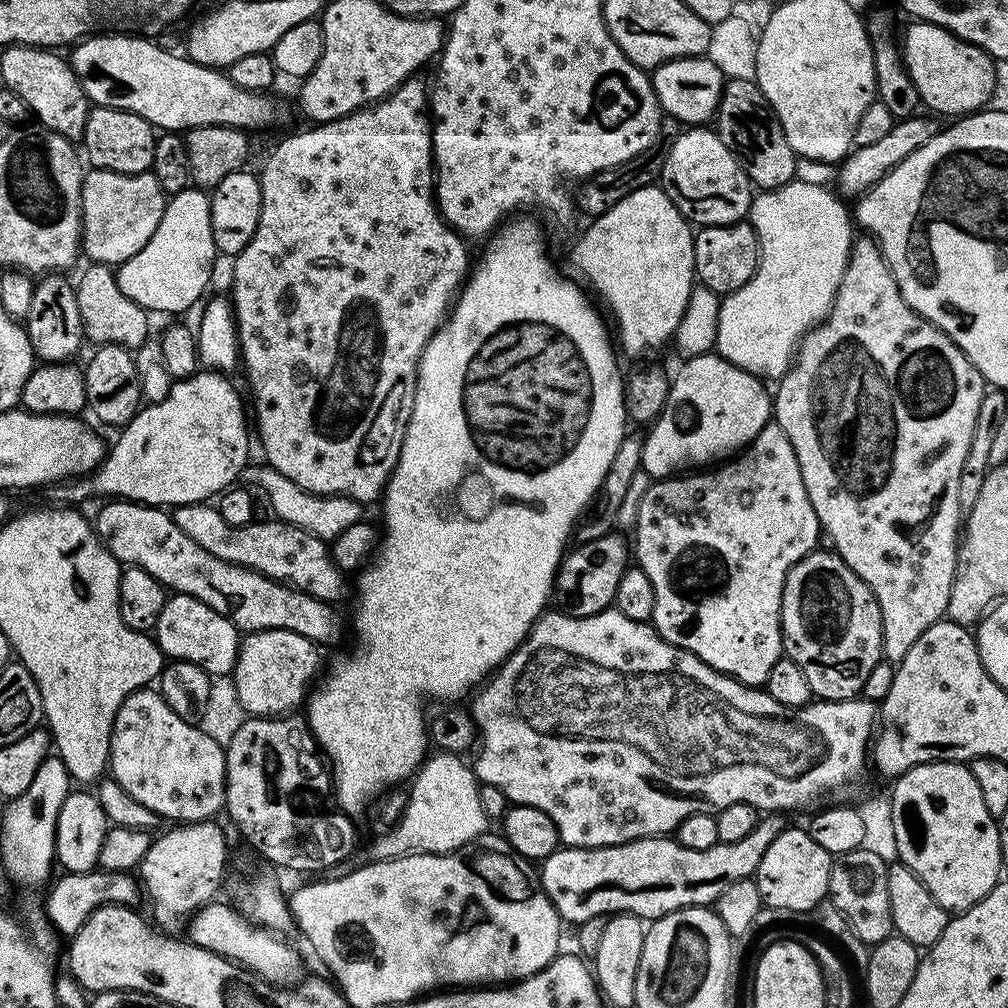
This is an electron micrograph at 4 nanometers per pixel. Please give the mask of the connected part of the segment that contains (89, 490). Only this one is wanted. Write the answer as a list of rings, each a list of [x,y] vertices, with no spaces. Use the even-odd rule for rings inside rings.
[[[198,370],[192,376],[187,376],[185,380],[175,381],[170,390],[170,394],[157,404],[150,404],[141,407],[136,417],[123,425],[119,429],[120,437],[116,440],[116,445],[107,449],[104,462],[95,472],[83,477],[73,479],[71,482],[60,482],[51,489],[53,501],[59,502],[64,506],[80,506],[83,500],[88,500],[91,496],[108,496],[104,498],[119,498],[138,504],[147,504],[149,506],[175,506],[178,504],[203,504],[219,497],[225,490],[233,487],[237,483],[236,475],[244,468],[244,463],[248,460],[248,428],[250,432],[250,420],[244,417],[244,404],[240,401],[240,396],[236,393],[236,388],[227,380],[229,378],[223,371]]]

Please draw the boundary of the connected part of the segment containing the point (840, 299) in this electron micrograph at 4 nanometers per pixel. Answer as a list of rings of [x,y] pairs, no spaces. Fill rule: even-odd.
[[[871,238],[864,239],[857,239],[852,245],[852,253],[848,256],[848,265],[832,308],[828,311],[827,320],[805,334],[794,353],[787,376],[779,377],[777,384],[780,385],[777,386],[776,392],[774,388],[774,423],[782,426],[782,430],[786,430],[786,438],[790,438],[794,454],[798,454],[802,482],[806,482],[806,494],[810,494],[810,502],[814,506],[814,514],[818,518],[823,535],[832,539],[831,547],[836,555],[846,562],[846,566],[854,570],[854,574],[858,574],[858,578],[862,578],[862,582],[866,582],[866,586],[878,602],[878,610],[882,614],[883,659],[898,662],[906,658],[910,646],[914,646],[914,642],[918,642],[918,638],[922,638],[922,634],[926,634],[930,626],[945,619],[948,610],[950,590],[956,573],[958,541],[962,536],[958,478],[962,478],[966,454],[974,438],[978,410],[982,406],[982,398],[986,391],[986,381],[980,371],[972,365],[970,358],[962,354],[962,350],[945,332],[938,330],[929,320],[923,320],[906,302],[906,298],[902,298],[898,282],[886,258],[880,252],[879,244]]]

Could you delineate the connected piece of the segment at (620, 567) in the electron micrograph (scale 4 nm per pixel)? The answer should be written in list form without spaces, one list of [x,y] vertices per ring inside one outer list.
[[[613,534],[594,542],[577,543],[575,547],[560,561],[556,572],[555,603],[560,603],[557,605],[569,616],[593,616],[609,611],[616,602],[618,582],[630,567],[629,541],[627,544],[620,534]]]

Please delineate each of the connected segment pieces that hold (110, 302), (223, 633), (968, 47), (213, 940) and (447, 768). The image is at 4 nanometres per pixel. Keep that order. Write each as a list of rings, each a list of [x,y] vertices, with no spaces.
[[[89,263],[87,267],[81,274],[80,281],[77,279],[74,284],[78,298],[78,314],[82,314],[85,341],[92,346],[113,344],[129,350],[142,347],[150,339],[149,313],[130,298],[126,298],[126,294],[122,294],[115,271],[109,265]]]
[[[172,594],[165,599],[162,614],[158,614],[154,639],[165,657],[173,661],[185,660],[200,666],[213,678],[231,673],[236,664],[242,636],[228,617],[206,606],[206,602],[193,596]]]
[[[912,22],[912,25],[904,32],[902,55],[923,107],[925,104],[926,107],[933,108],[934,111],[941,112],[944,116],[952,116],[948,118],[963,118],[981,111],[991,98],[995,88],[995,63],[992,57],[978,46],[960,40],[954,34],[947,32],[945,28],[939,28],[937,24]]]
[[[209,902],[199,912],[192,913],[187,921],[187,939],[219,956],[235,960],[237,964],[263,977],[273,986],[295,985],[302,974],[300,956],[284,941],[287,939],[249,922],[233,905],[232,909],[228,904],[216,903]]]
[[[437,751],[435,754],[429,755],[425,759],[424,763],[421,764],[419,772],[416,773],[414,779],[410,784],[410,791],[408,793],[408,805],[405,808],[405,812],[395,825],[389,827],[384,833],[385,836],[380,836],[372,844],[372,854],[370,854],[372,860],[390,860],[394,856],[417,856],[418,854],[434,854],[435,856],[441,854],[455,854],[460,851],[461,848],[466,844],[472,843],[479,836],[485,835],[486,826],[489,827],[490,821],[488,816],[482,810],[482,802],[480,801],[480,784],[476,779],[476,773],[471,767],[468,768],[463,764],[459,755],[450,752]]]

